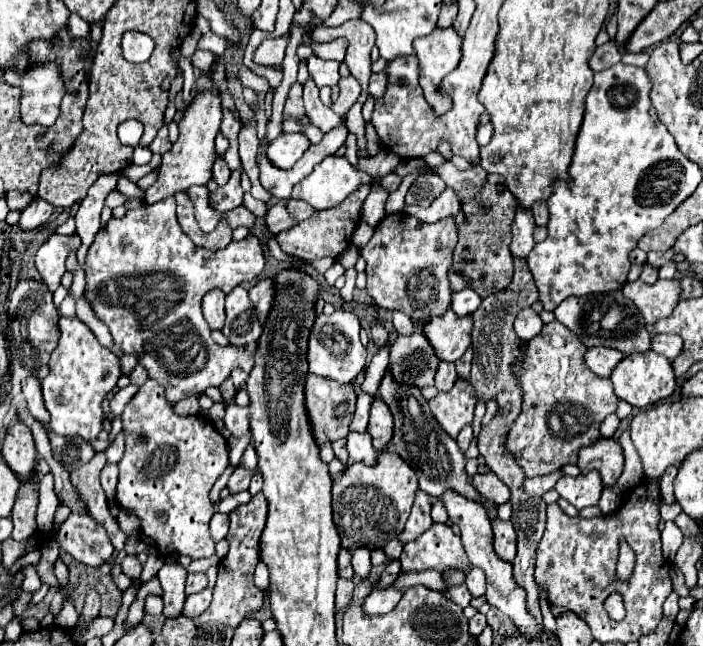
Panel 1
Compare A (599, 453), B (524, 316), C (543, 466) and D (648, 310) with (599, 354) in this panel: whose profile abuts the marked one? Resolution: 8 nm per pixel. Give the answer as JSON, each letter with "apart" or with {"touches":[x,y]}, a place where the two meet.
{"A":"apart","B":"apart","C":{"touches":[591,369]},"D":"apart"}

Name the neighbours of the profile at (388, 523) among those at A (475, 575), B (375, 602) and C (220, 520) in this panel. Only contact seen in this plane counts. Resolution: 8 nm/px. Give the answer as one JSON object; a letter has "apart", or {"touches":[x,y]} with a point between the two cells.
{"A":"apart","B":"apart","C":"apart"}

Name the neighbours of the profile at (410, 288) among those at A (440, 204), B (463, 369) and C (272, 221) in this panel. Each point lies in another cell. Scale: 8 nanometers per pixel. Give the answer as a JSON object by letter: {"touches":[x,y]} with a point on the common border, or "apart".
{"A":{"touches":[423,220]},"B":"apart","C":"apart"}

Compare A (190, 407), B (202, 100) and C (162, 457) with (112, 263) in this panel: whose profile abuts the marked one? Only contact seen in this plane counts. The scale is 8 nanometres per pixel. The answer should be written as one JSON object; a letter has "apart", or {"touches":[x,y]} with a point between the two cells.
{"A":{"touches":[186,397]},"B":{"touches":[160,200]},"C":{"touches":[164,390]}}

